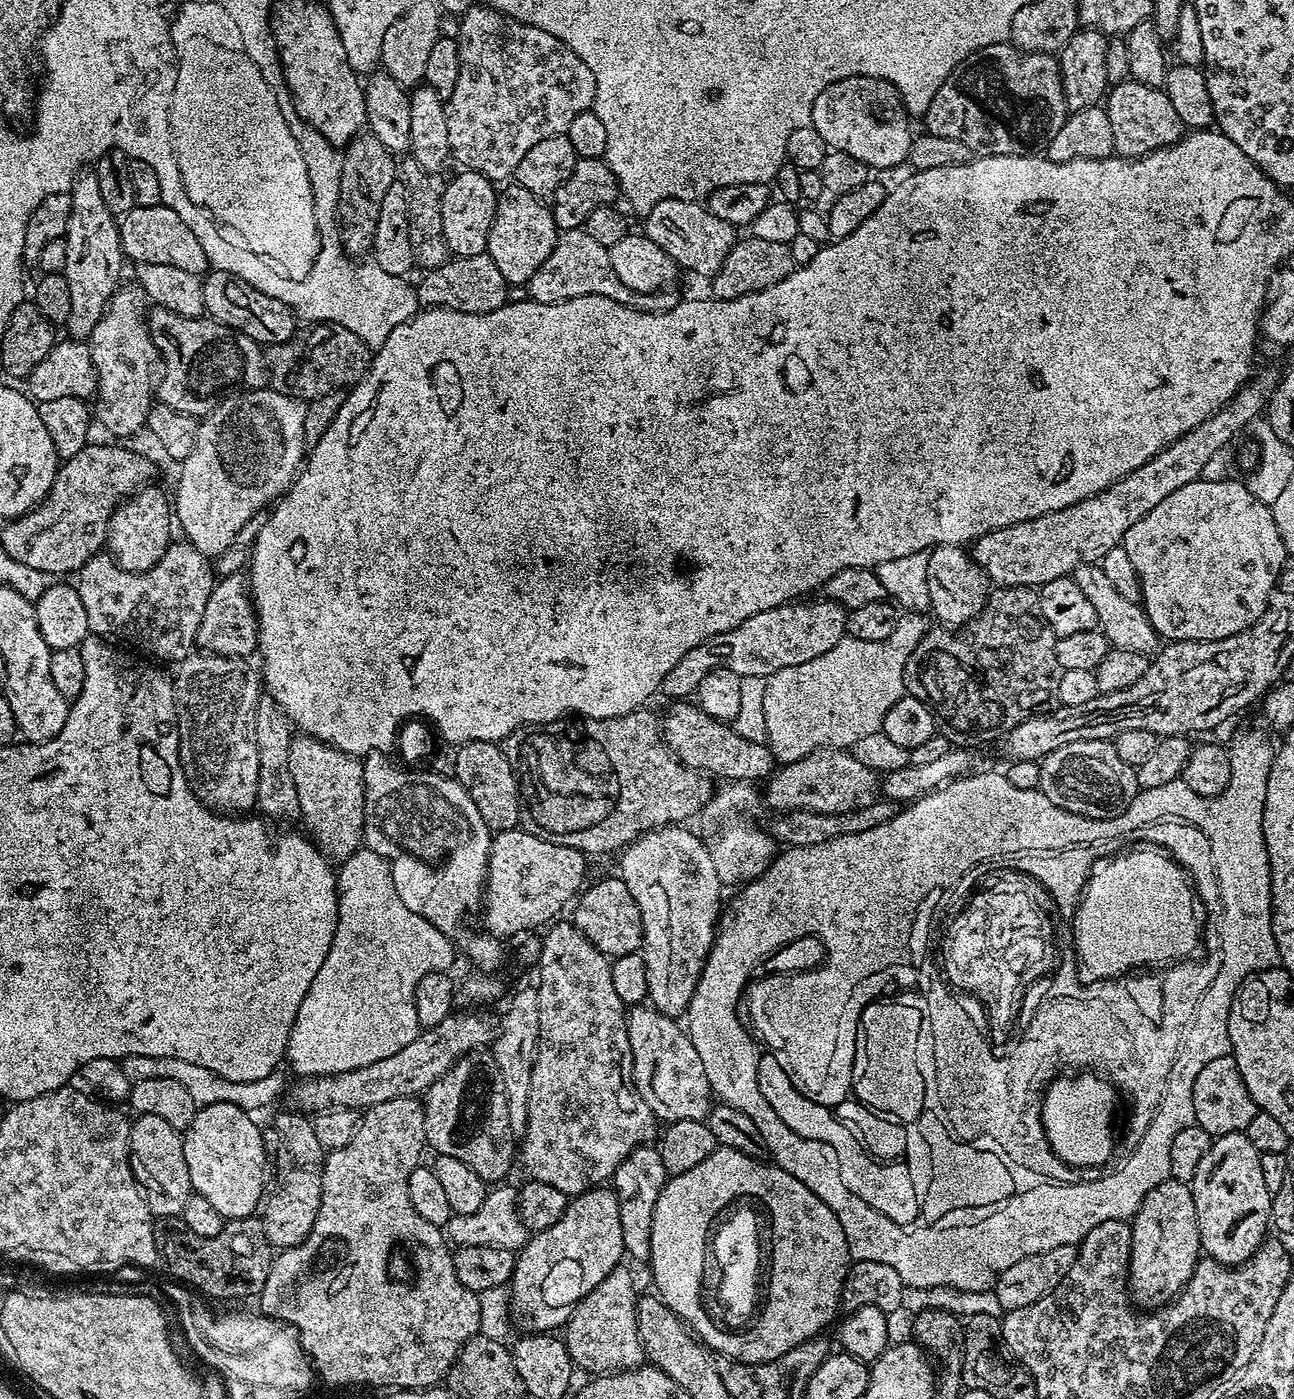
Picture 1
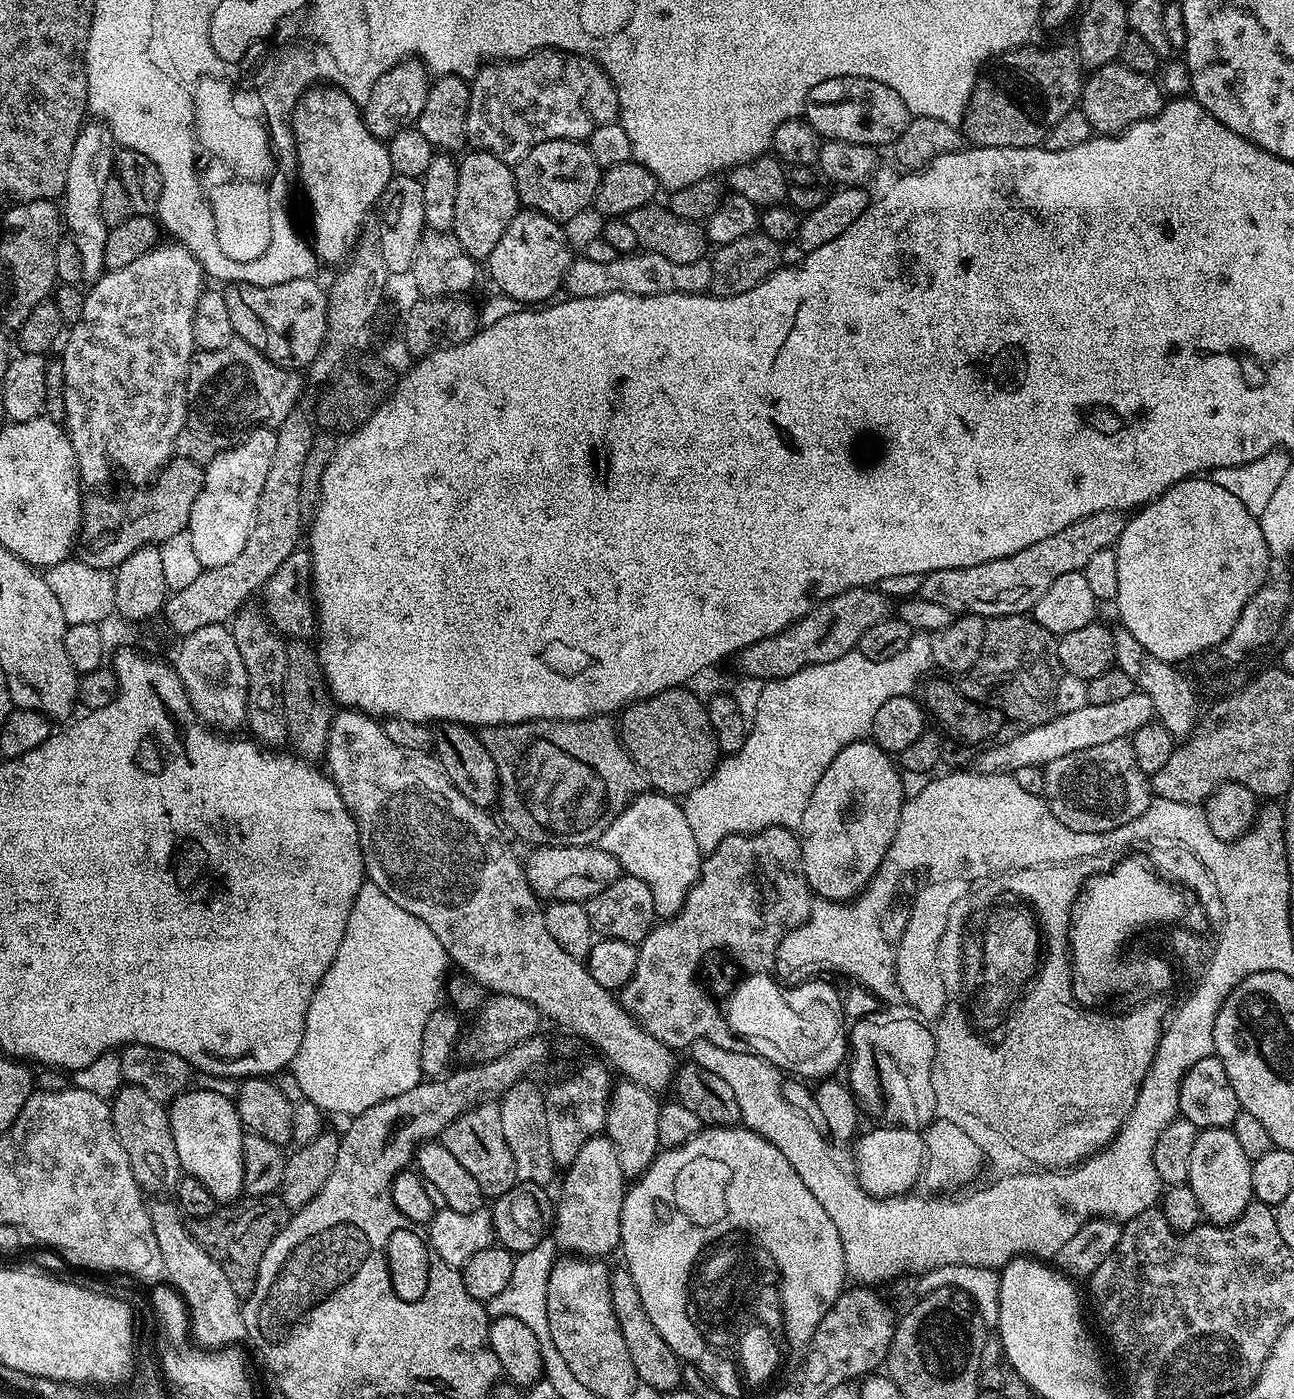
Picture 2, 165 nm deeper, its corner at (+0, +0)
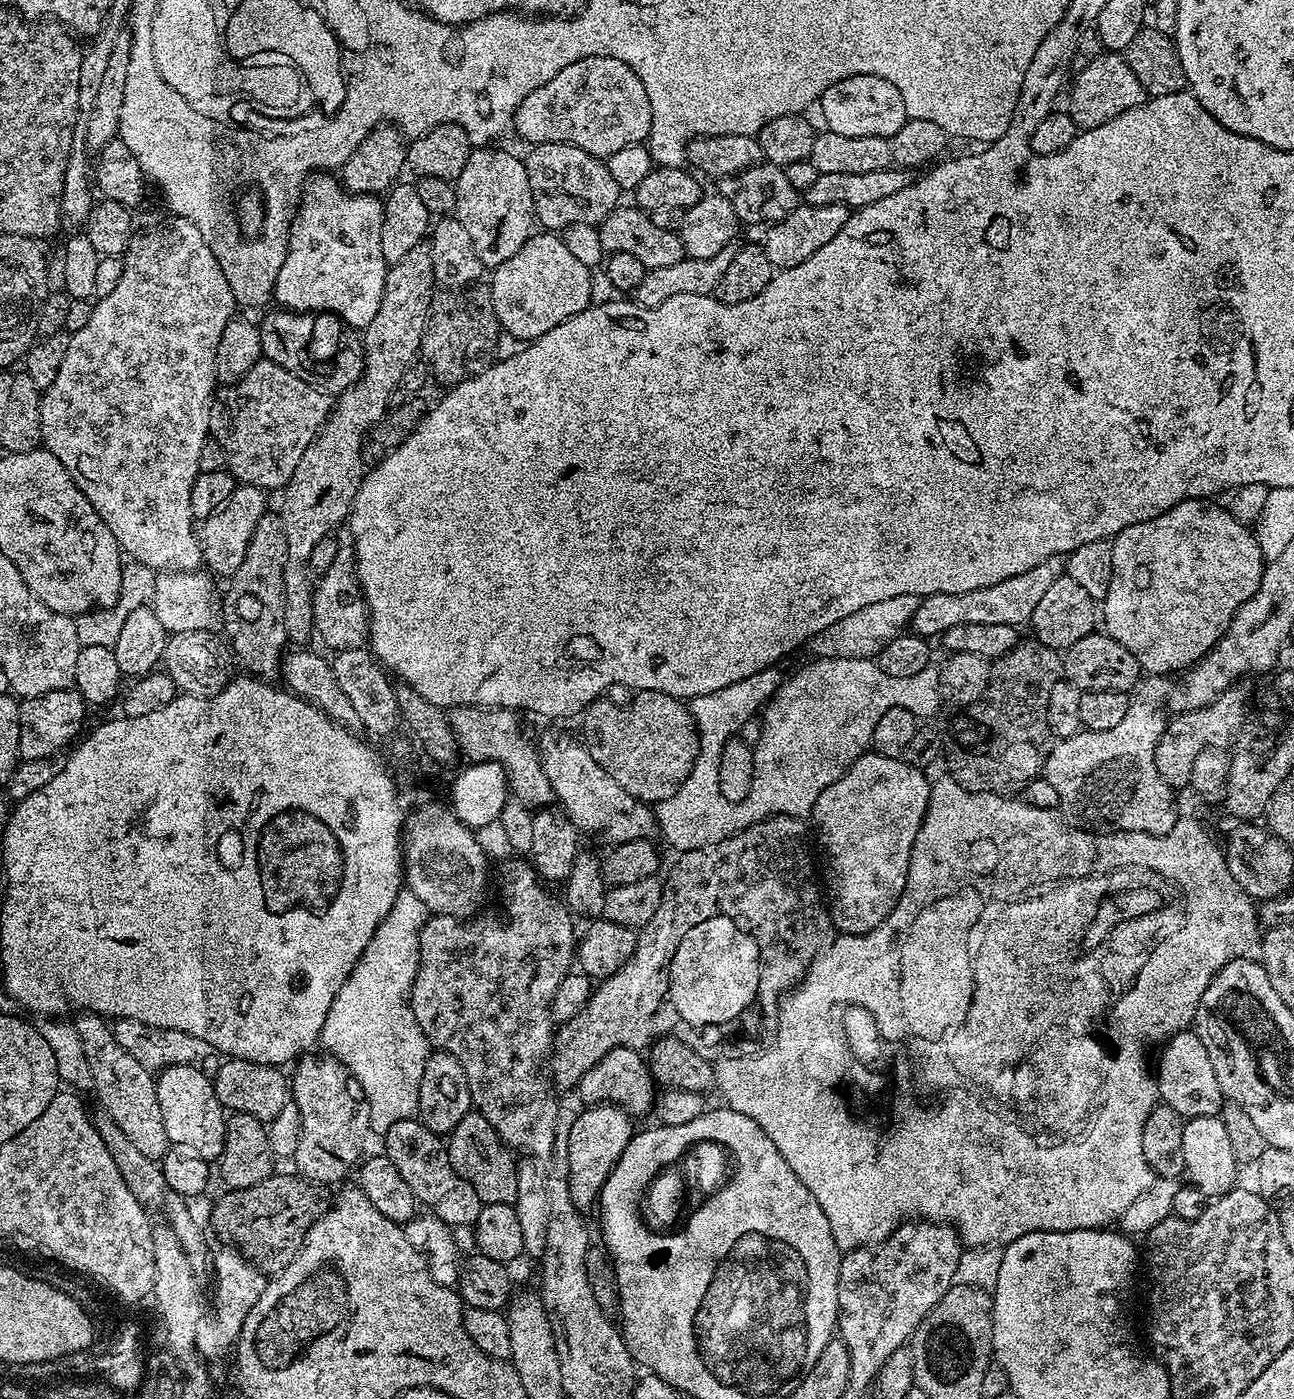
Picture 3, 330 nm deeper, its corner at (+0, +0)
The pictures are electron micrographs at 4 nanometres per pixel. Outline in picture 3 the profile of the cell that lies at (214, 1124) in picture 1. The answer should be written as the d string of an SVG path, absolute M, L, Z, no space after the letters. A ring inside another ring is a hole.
M195 1064L170 1066L156 1076L156 1093L158 1094L158 1107L162 1110L162 1122L166 1125L166 1134L169 1141L174 1144L192 1147L197 1154L209 1162L219 1161L224 1145L224 1125L226 1123L226 1109L218 1102L216 1085L213 1077L203 1072L203 1067Z

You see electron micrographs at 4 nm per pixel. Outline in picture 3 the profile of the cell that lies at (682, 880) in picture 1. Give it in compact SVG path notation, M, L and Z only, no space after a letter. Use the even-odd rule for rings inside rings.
M548 728L541 734L540 744L538 740L538 755L540 765L544 767L544 773L552 783L555 799L564 803L562 811L572 821L577 833L604 832L605 838L610 842L609 845L615 846L627 840L651 837L653 835L651 832L657 831L658 825L653 809L644 801L626 794L626 790L622 790L622 786L618 786L618 782L614 782L614 778L610 778L610 774L606 774L606 770L602 770L602 766L594 762L594 758L590 758L587 748L577 737L575 740L570 733L563 732L560 728Z

